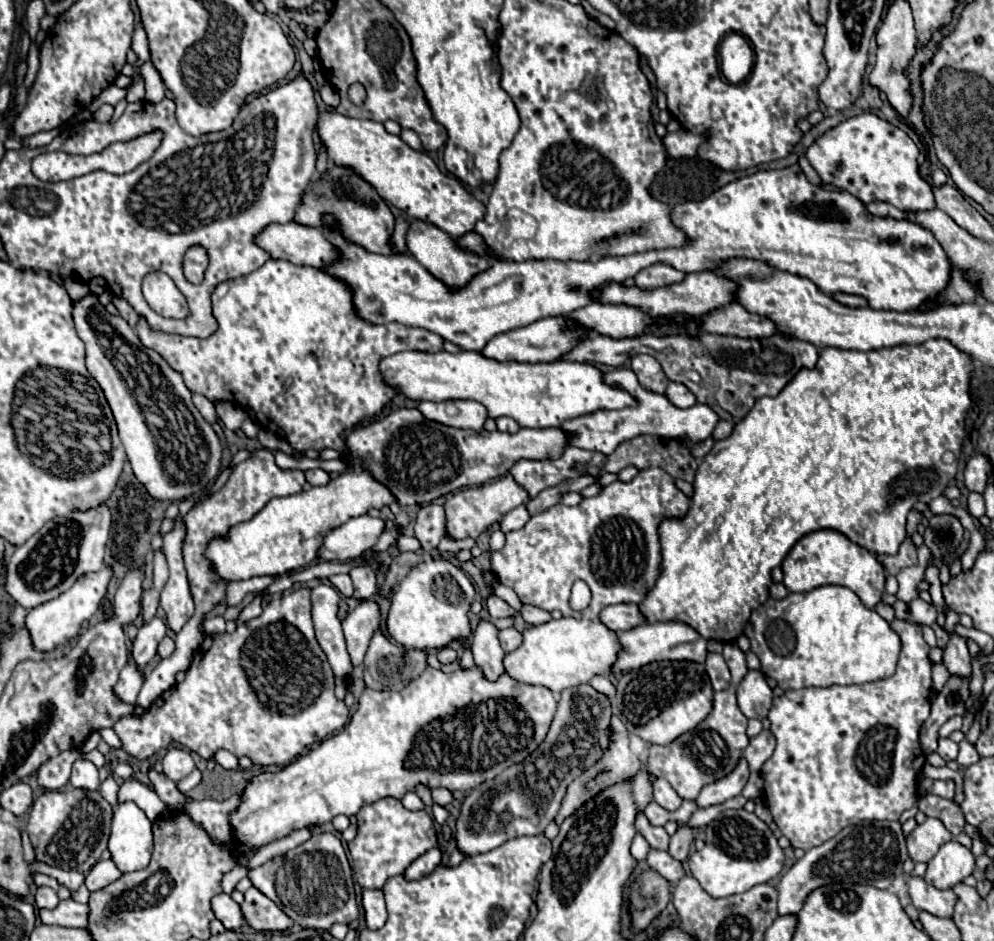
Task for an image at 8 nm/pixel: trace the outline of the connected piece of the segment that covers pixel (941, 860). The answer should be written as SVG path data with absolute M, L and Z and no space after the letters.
M950 840L940 846L934 858L928 862L924 880L940 890L960 884L966 876L974 874L976 858L970 848L962 846L956 840Z

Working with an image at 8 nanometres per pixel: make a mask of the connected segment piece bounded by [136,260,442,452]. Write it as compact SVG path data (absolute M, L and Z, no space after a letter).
M268 260L262 268L254 270L252 274L246 274L246 276L240 276L236 280L226 280L226 282L218 284L218 288L214 290L214 296L212 296L212 304L214 304L214 316L218 320L218 332L210 340L184 338L184 336L166 336L164 332L154 332L146 324L146 320L138 322L136 334L138 334L138 338L142 340L142 344L146 348L156 350L170 364L170 368L176 370L184 378L184 384L192 392L204 394L212 402L216 402L216 400L226 400L226 402L234 402L234 404L240 402L238 406L254 410L254 414L258 418L256 420L258 426L262 426L266 430L272 430L274 434L280 434L284 440L288 440L288 444L294 450L334 448L334 450L342 452L342 448L344 448L344 438L342 438L344 430L350 430L350 428L358 426L358 422L364 422L364 420L380 414L382 408L388 404L388 400L396 394L394 388L390 388L390 386L386 386L382 382L382 378L378 374L378 360L384 358L384 356L390 356L390 354L402 352L402 350L422 350L422 352L440 352L442 350L440 336L434 336L432 332L426 332L424 328L410 328L410 326L404 326L404 324L382 324L382 326L376 326L376 324L364 322L362 318L358 318L354 314L352 292L350 292L350 288L346 288L346 284L342 284L340 280L334 280L332 276L326 276L326 272L322 272L318 268L294 266L294 264L286 262L286 260Z

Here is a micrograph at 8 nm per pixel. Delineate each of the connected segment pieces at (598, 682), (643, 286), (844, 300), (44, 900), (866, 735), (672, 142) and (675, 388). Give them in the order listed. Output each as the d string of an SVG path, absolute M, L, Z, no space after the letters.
M604 674L604 676L594 676L590 682L588 682L596 692L600 692L600 694L604 694L604 696L608 696L610 700L614 698L614 686L612 686L612 682L610 682L610 678Z
M654 264L644 268L642 272L638 272L638 276L634 278L636 286L640 290L656 290L656 288L664 288L664 286L672 286L684 280L684 274L674 270L668 264Z
M844 292L834 294L834 300L838 300L840 304L846 304L846 306L852 306L852 308L858 308L858 306L866 306L868 304L866 298L854 296L854 294L844 294Z
M38 888L38 892L36 892L36 908L38 910L42 910L42 908L54 910L58 906L58 902L60 900L52 888Z
M894 620L890 626L902 642L894 676L868 684L786 690L772 702L768 720L770 732L776 736L778 744L774 754L762 766L764 802L792 848L810 850L834 838L846 826L862 820L898 820L904 810L918 802L916 778L926 762L918 744L918 732L930 716L928 698L934 664L928 656L930 646L922 638L922 628L918 624Z
M678 130L674 134L666 134L662 138L668 158L692 158L696 156L696 148L700 146L700 138L692 132Z
M668 382L668 388L666 388L666 398L678 406L678 408L690 408L696 404L696 396L684 386L684 384L674 384L674 382Z

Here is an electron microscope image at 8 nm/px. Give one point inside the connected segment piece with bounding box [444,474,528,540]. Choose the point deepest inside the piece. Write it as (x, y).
(470, 512)

